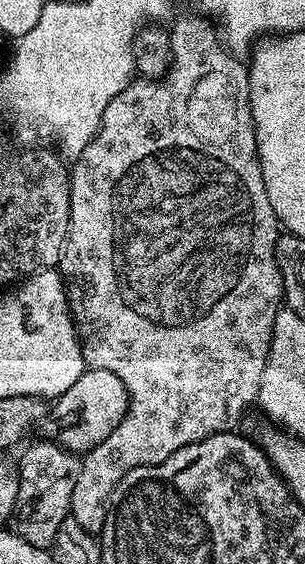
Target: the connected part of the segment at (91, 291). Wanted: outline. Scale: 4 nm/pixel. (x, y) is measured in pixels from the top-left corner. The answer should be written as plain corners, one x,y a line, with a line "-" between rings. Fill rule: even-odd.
205,17
200,18
178,18
173,19
174,27
169,27
170,33
170,67
161,78
155,80
153,78
145,78
143,76
135,77
124,88
124,92
120,92
108,104
108,108
104,108
104,116
102,117
102,127
96,132
96,136
88,144
88,148
84,148
84,152
78,158
73,159
72,169
70,170
70,227
66,233
66,247
62,250
62,258
58,261
57,271
62,276
63,282
66,283
66,299
70,305
70,317
74,319
74,329
78,331
79,339
82,343
82,358
86,361
87,367
92,370
103,370
104,372
112,372
112,376
120,376
120,380
124,384
124,388
130,393
130,398
136,398
138,404
130,404
132,407
132,420
127,420
126,417
120,420
120,424
107,436
100,444
96,444
96,448
89,450
87,454
81,459
82,467
76,476
76,488
72,488
72,504
70,505
70,517
74,518
80,528
84,528
88,533
98,536
101,535
104,524
106,523
106,512
108,503
110,501
110,494
116,488
116,484
120,484
120,480
128,472
132,472
132,468
140,468
141,466
155,466
164,460
168,460
168,456
172,456
172,452
176,452
180,448
184,448
188,444
196,444
200,440
204,440
213,434
225,434
233,431
234,426
242,418
242,413
251,405
252,407
258,401
258,393
260,392
260,376
264,376
264,364
268,360
268,352
272,344
272,336
274,335
274,325
276,324
276,316
279,310
283,309
284,299
282,297
282,277
280,276
280,268
276,264
276,256
274,255
274,245
280,233
280,223
278,217
274,214
272,208
272,200
268,200
268,188
264,188
264,176
260,168
260,160
258,159
258,149
256,148
256,132
254,131
254,121
252,120
252,108
250,107
250,72
247,63
241,57
235,56
226,49
219,31
216,29
213,21
207,20

